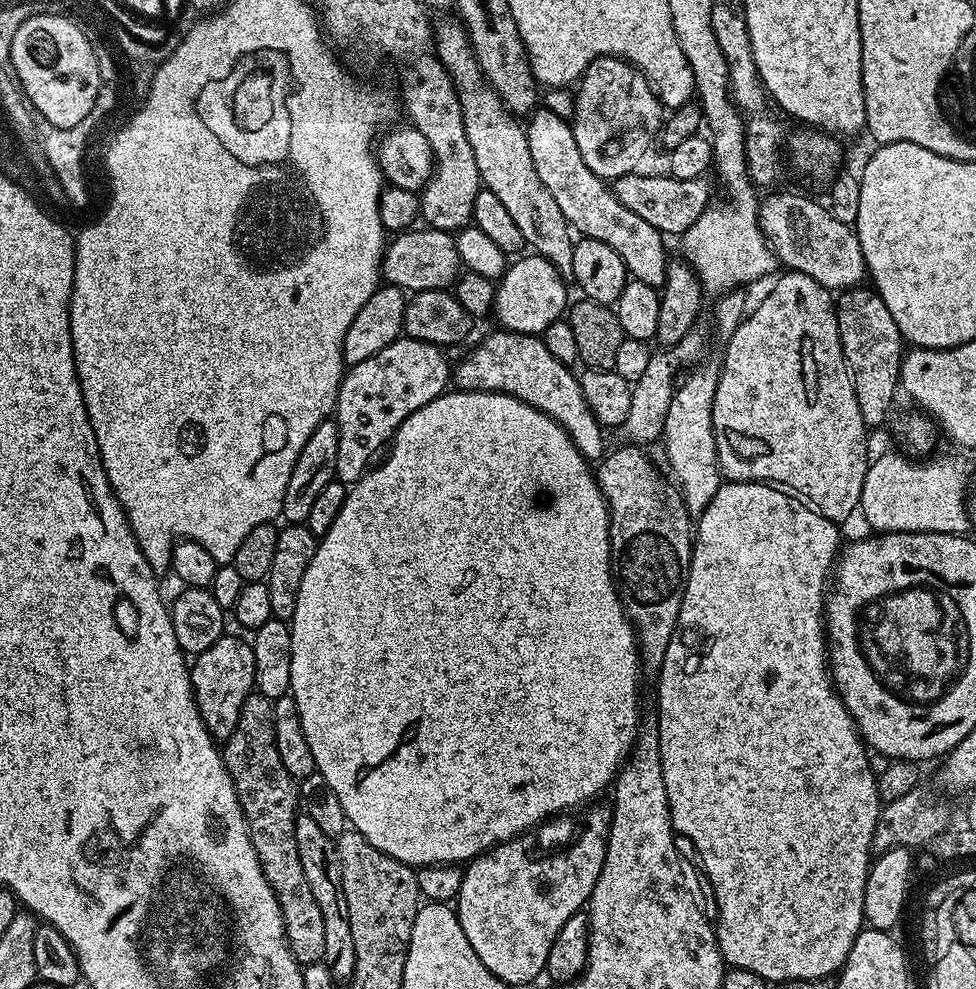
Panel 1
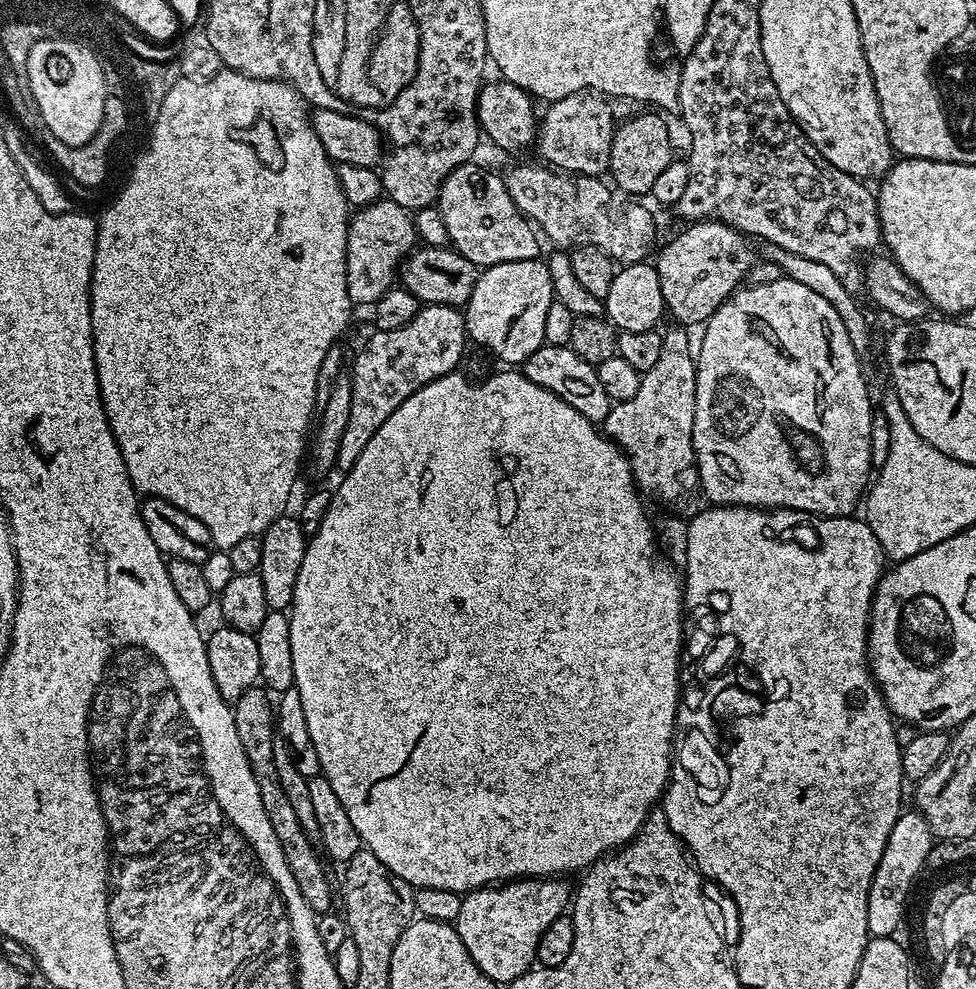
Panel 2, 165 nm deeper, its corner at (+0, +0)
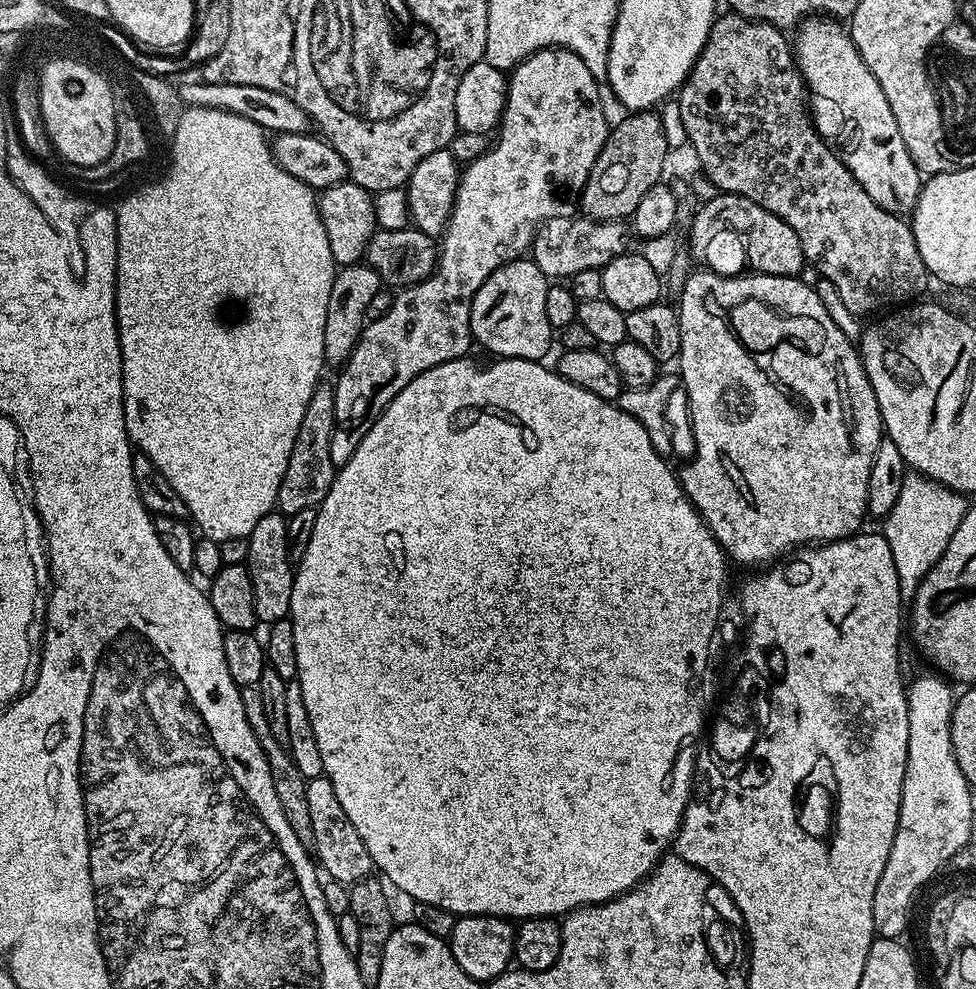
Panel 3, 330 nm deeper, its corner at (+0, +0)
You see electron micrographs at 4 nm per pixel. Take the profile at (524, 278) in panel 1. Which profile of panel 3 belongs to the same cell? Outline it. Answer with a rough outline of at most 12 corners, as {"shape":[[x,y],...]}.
{"shape":[[531,258],[494,270],[472,299],[475,343],[543,361],[549,278]]}

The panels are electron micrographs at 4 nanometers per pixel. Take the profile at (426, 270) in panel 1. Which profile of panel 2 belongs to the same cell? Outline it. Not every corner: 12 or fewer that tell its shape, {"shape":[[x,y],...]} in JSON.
{"shape":[[381,198],[351,217],[346,290],[375,305],[417,244],[415,219]]}

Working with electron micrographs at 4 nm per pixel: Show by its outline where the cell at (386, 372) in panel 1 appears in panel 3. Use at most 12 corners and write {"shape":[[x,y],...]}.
{"shape":[[565,48],[511,69],[436,268],[334,380],[350,462],[418,374],[469,355],[474,294],[567,214],[608,141]]}

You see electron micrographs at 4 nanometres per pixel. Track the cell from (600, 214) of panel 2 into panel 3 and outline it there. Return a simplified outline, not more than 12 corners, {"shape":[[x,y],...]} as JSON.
{"shape":[[584,216],[537,229],[530,256],[550,280],[603,269],[627,249],[621,221]]}

